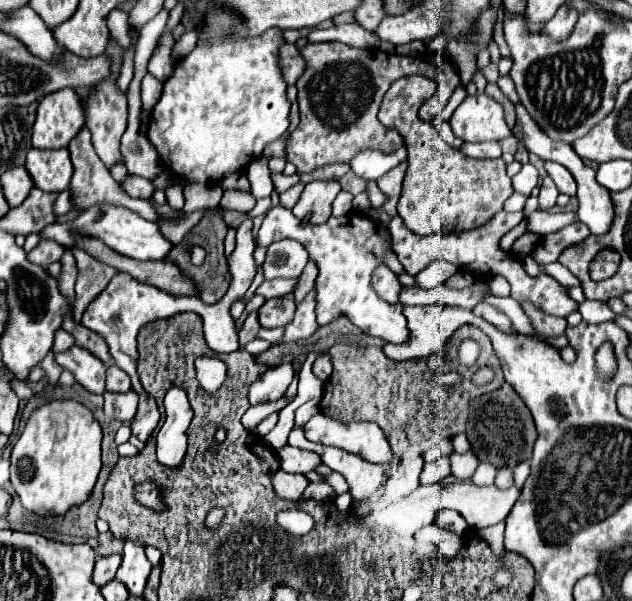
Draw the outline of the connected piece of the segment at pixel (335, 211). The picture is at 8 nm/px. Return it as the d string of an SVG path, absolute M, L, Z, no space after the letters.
M340 191L332 203L332 215L346 215L352 209L352 193Z

